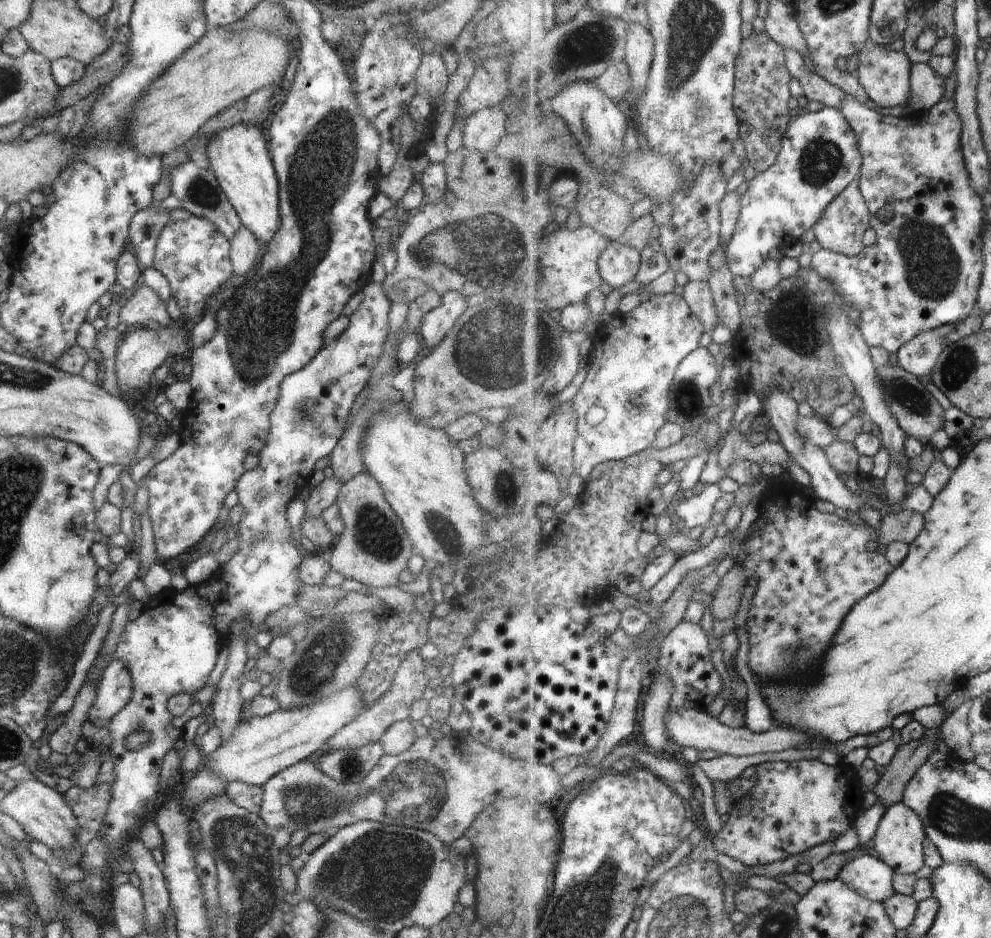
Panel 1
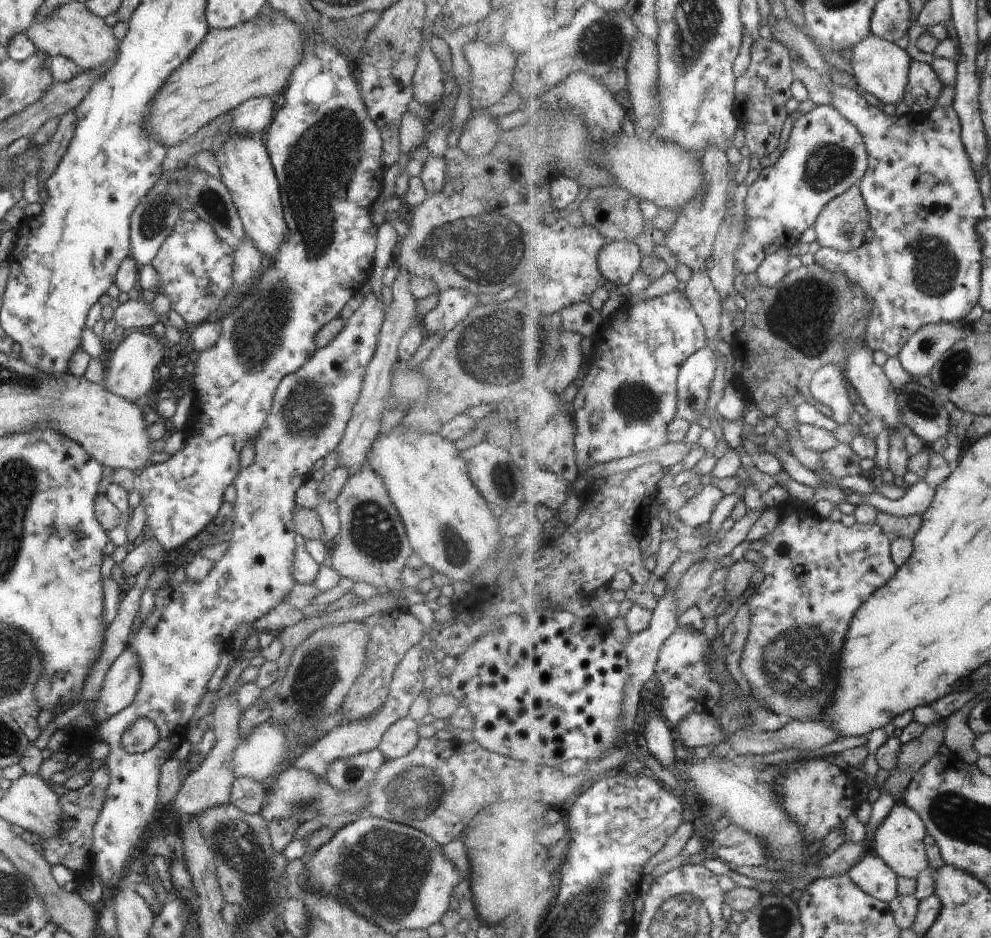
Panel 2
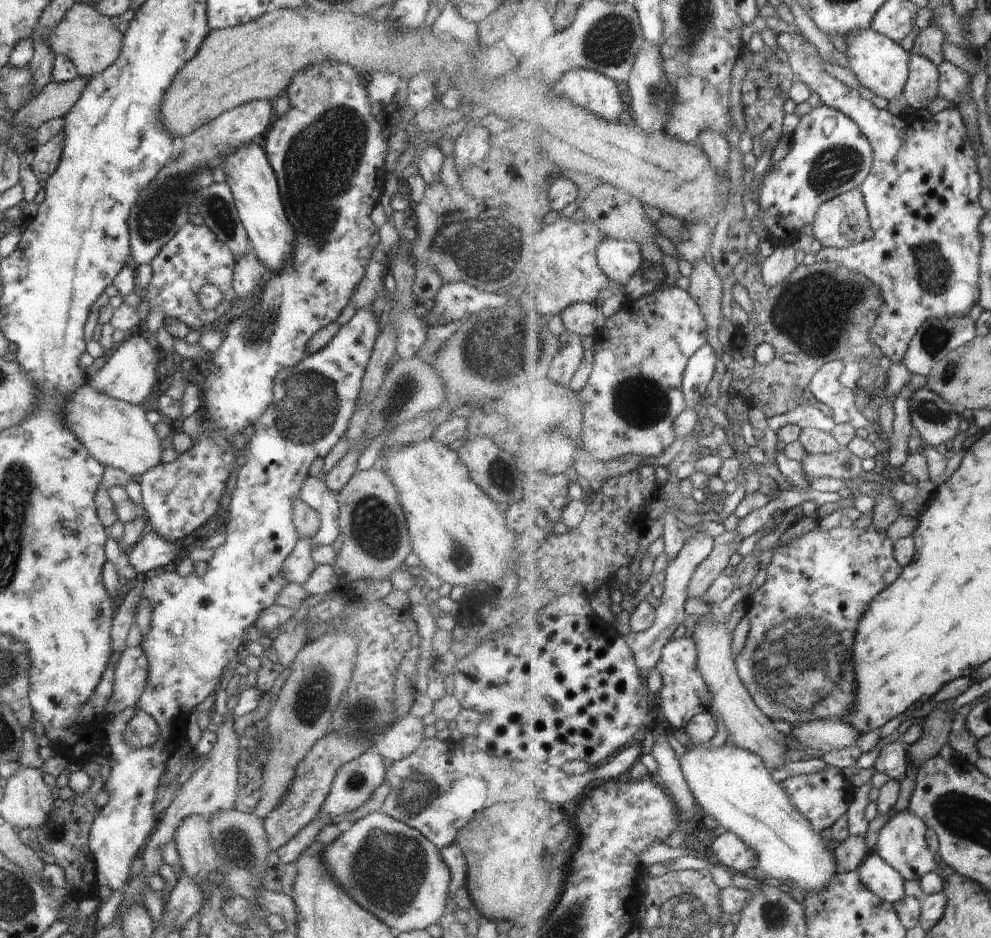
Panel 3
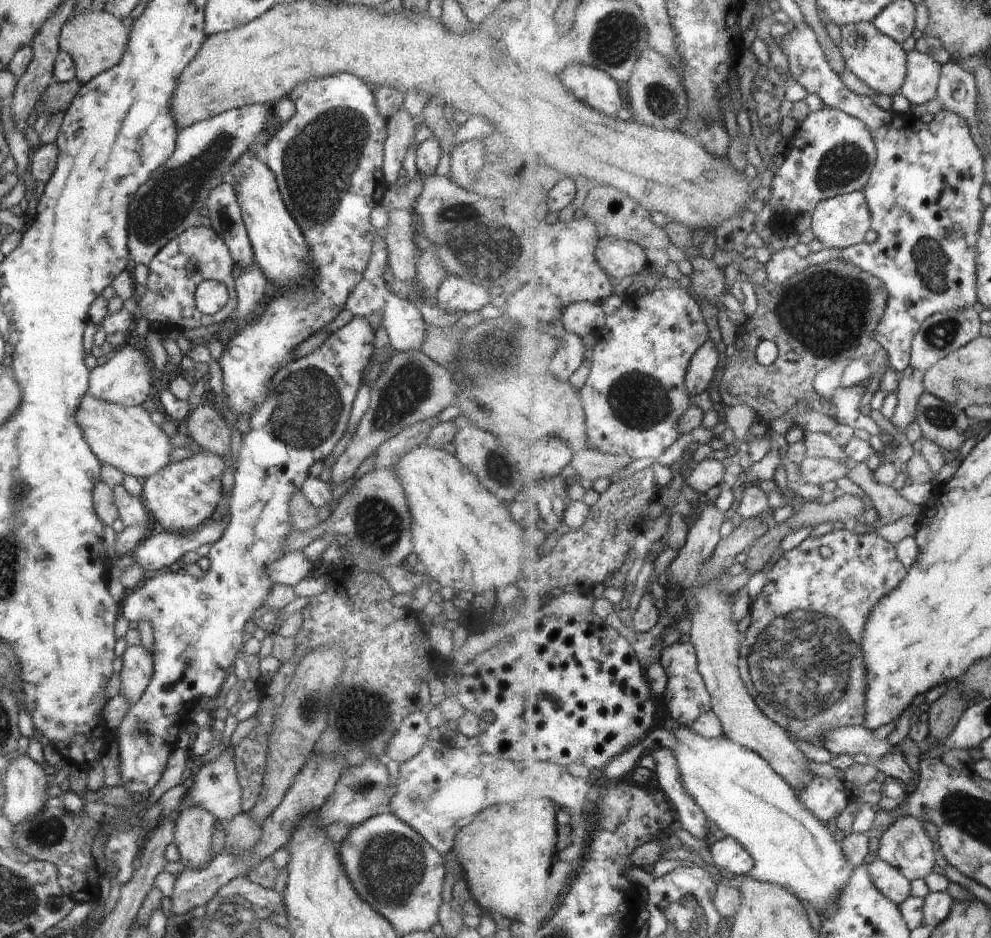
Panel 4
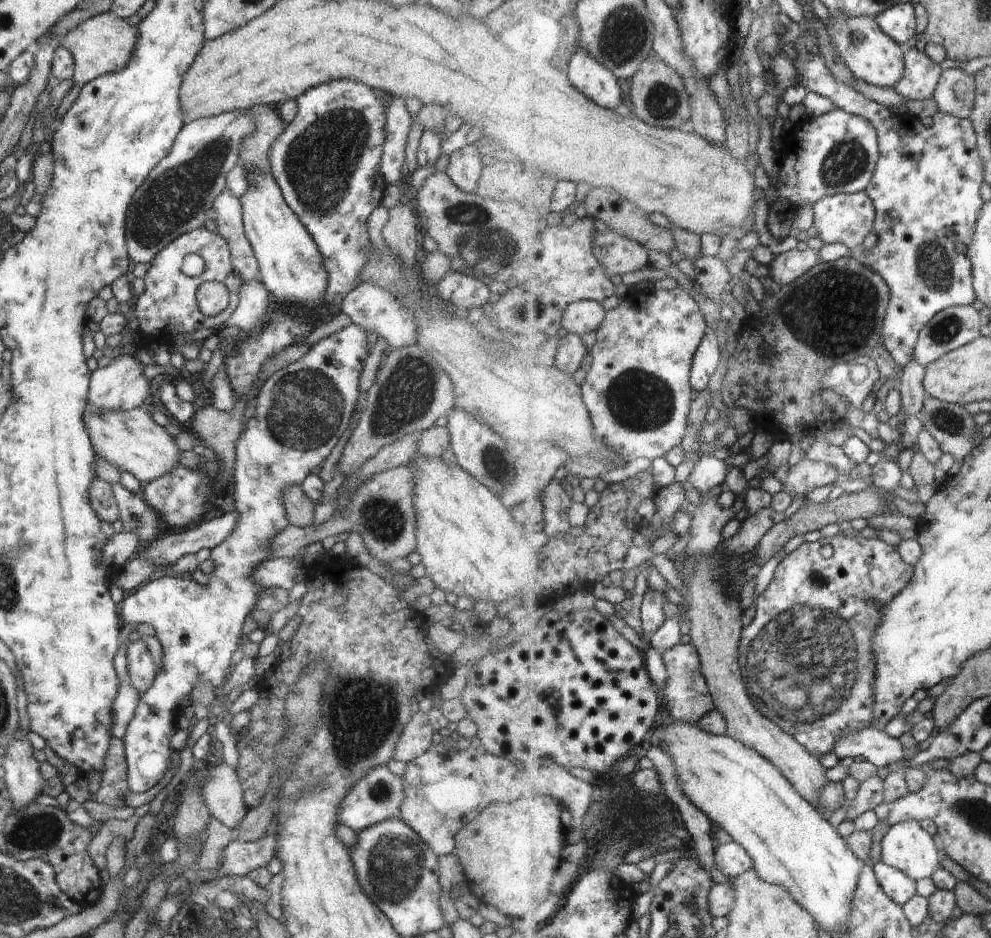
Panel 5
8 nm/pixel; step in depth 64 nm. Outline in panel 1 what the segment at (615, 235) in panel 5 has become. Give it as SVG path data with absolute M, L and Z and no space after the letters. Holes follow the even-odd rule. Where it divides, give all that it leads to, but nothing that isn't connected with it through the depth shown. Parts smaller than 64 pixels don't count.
M611 242L599 263L603 279L617 290L637 280L642 261L642 252L633 246Z

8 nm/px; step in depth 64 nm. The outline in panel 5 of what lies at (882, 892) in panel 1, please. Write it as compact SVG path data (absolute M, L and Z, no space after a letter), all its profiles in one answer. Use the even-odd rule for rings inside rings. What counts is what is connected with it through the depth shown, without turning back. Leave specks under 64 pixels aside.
M881 860L874 864L874 868L884 890L888 896L892 897L898 904L905 905L918 894L916 890L917 880L908 876L907 872L902 872L899 868Z

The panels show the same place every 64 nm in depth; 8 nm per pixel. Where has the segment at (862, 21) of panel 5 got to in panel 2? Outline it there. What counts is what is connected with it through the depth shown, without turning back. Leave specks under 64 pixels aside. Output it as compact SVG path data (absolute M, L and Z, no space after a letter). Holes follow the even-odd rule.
M871 34L854 48L851 63L857 86L875 101L898 104L900 100L906 99L913 63L913 58L906 49L900 48L898 44L888 39Z

